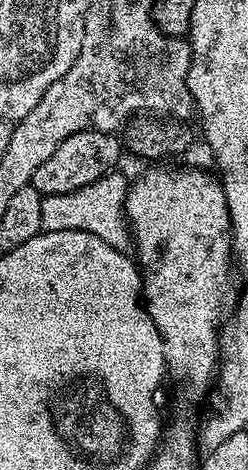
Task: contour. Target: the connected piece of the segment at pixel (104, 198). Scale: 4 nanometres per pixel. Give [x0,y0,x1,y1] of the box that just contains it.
[40,171,131,253]

